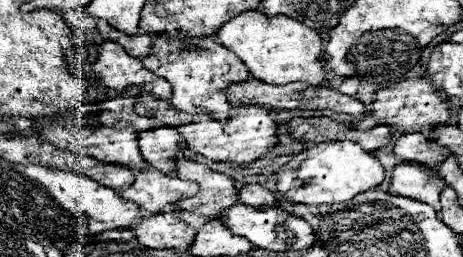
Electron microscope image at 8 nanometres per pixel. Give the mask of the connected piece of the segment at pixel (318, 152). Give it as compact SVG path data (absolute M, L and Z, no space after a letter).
M328 141L312 145L280 167L276 173L276 189L282 201L308 205L334 205L350 201L354 195L374 189L384 179L384 169L372 153L366 153L354 141Z

